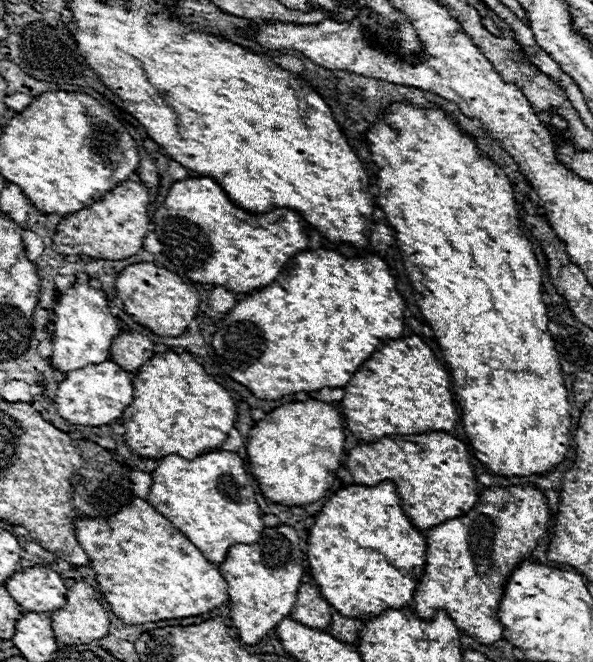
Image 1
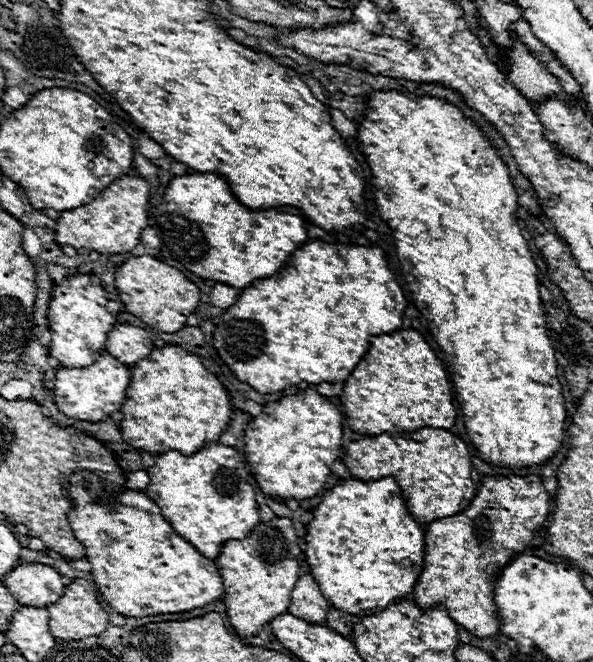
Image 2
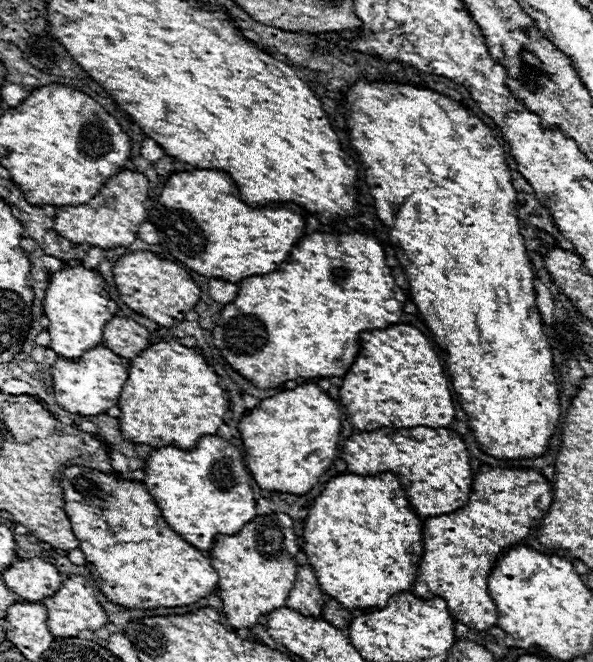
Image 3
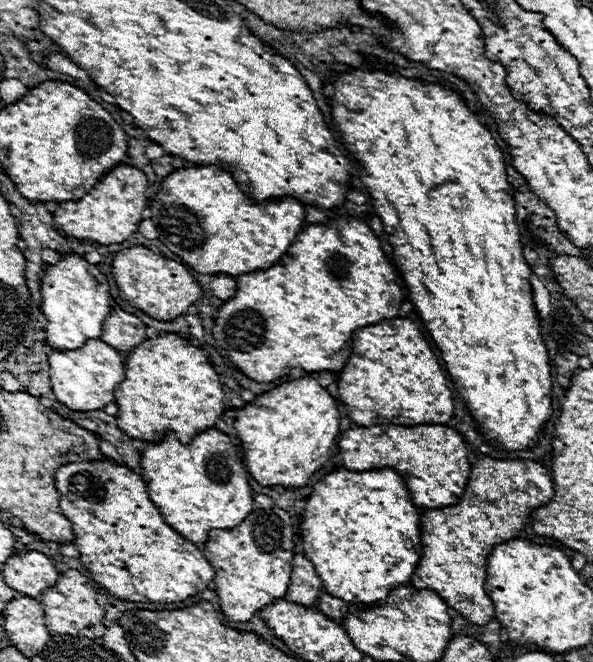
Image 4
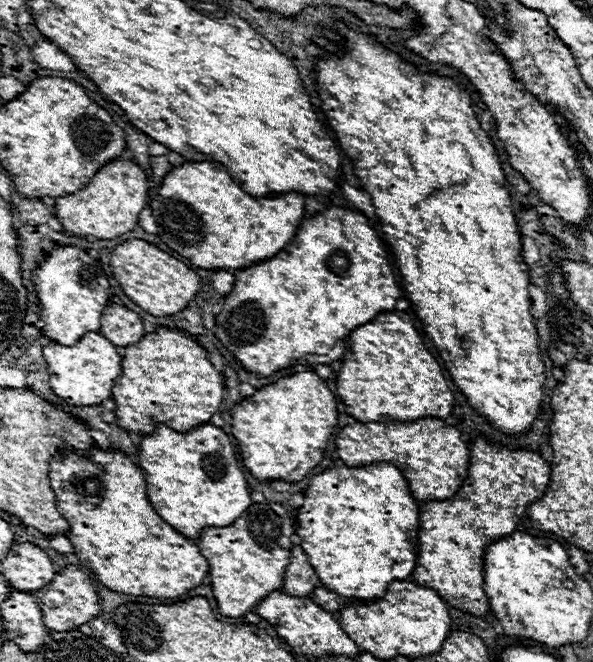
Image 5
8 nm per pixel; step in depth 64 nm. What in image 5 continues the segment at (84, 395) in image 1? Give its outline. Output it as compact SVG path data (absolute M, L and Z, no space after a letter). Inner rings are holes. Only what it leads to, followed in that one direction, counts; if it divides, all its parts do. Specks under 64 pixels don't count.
M100 332L84 334L74 346L62 346L52 340L42 348L42 354L48 362L50 388L56 396L74 406L94 406L100 404L104 398L110 398L110 388L122 374L122 356L118 352L118 346L106 340Z

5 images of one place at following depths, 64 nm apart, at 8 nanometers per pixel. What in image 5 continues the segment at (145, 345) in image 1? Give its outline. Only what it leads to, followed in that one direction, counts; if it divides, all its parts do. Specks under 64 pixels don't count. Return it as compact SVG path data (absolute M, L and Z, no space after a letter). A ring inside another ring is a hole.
M106 304L106 310L102 310L100 320L100 332L116 346L128 346L138 342L144 336L142 320L136 312L128 310L126 306L118 304Z

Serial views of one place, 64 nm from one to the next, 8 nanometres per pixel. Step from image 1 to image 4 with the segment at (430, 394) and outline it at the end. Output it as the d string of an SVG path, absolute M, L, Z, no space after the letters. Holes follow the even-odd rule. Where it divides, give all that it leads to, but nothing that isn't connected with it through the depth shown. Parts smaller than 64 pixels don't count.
M386 318L376 326L356 330L352 334L352 354L340 372L338 388L338 400L350 410L350 418L360 426L446 424L454 414L454 400L450 388L446 386L444 370L410 318Z

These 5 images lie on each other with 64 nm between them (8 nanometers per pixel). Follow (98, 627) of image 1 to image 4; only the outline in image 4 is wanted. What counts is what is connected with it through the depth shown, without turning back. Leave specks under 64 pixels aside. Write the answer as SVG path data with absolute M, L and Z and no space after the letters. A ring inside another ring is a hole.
M68 570L58 576L58 582L40 594L38 598L42 602L46 628L52 634L78 634L82 628L90 628L92 624L100 622L104 618L104 610L98 604L98 592L96 582L88 576L80 574L78 570Z

